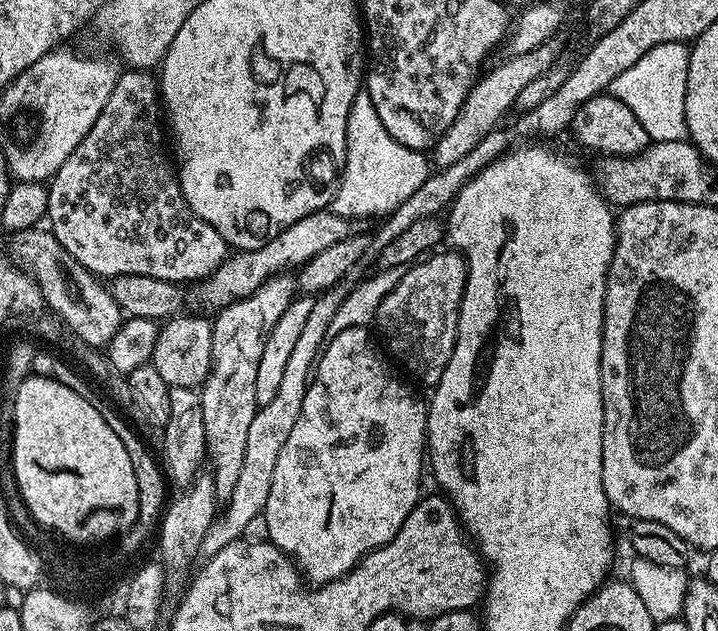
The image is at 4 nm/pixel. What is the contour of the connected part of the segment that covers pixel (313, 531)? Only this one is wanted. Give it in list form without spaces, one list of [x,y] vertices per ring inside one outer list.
[[[351,327],[342,329],[335,333],[324,344],[318,359],[315,362],[314,375],[308,385],[305,401],[302,402],[302,410],[290,436],[286,440],[281,453],[278,454],[278,462],[275,463],[274,478],[270,483],[270,494],[266,499],[263,516],[266,518],[266,530],[268,540],[276,547],[292,557],[297,568],[300,569],[303,579],[309,585],[319,586],[328,584],[331,580],[339,580],[340,577],[348,575],[354,565],[359,562],[368,552],[388,544],[398,534],[402,522],[414,510],[422,495],[420,489],[420,471],[426,468],[426,437],[428,435],[428,414],[425,401],[419,400],[398,377],[392,373],[393,365],[386,359],[381,345],[374,339],[373,333],[367,327]]]

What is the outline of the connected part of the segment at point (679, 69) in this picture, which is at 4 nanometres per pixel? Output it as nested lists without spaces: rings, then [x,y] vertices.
[[[666,42],[662,46],[654,46],[650,54],[652,60],[652,96],[623,97],[626,106],[634,110],[634,118],[642,122],[648,131],[649,141],[674,142],[685,139],[688,135],[686,126],[686,78],[688,77],[688,44]]]

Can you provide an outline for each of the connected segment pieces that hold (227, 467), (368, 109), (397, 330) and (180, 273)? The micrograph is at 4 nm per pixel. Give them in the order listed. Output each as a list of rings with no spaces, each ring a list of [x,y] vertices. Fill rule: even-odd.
[[[291,275],[272,276],[250,295],[236,300],[230,306],[219,309],[211,321],[213,334],[212,365],[199,389],[202,398],[202,426],[206,428],[206,460],[211,466],[217,501],[227,502],[234,484],[241,475],[242,462],[249,437],[250,422],[258,409],[256,383],[260,380],[260,363],[264,360],[264,348],[272,327],[282,318],[286,306],[294,299],[298,284]]]
[[[362,90],[350,106],[350,118],[346,122],[346,158],[340,185],[333,198],[330,211],[339,216],[347,216],[353,222],[359,222],[363,216],[383,218],[398,210],[402,202],[426,182],[430,171],[430,160],[423,152],[402,146],[390,138],[390,130],[382,126],[370,94]]]
[[[455,250],[440,251],[433,251],[424,262],[405,267],[401,280],[382,298],[374,321],[383,347],[390,356],[392,351],[391,359],[427,386],[436,385],[442,378],[446,362],[454,354],[460,303],[468,281],[463,256]]]
[[[148,70],[121,71],[116,77],[114,90],[110,94],[110,98],[106,98],[106,106],[102,106],[102,110],[98,114],[94,126],[90,126],[86,138],[82,138],[82,142],[74,150],[74,154],[70,154],[70,158],[66,158],[66,162],[62,162],[62,166],[56,171],[55,176],[52,177],[50,183],[47,185],[47,227],[50,229],[52,235],[55,236],[56,241],[79,264],[86,266],[86,270],[90,270],[94,276],[111,278],[113,276],[125,276],[126,274],[142,274],[146,278],[160,278],[166,282],[184,286],[187,285],[187,280],[199,282],[204,277],[209,276],[230,255],[230,245],[222,238],[222,234],[218,234],[218,230],[214,230],[214,226],[210,226],[210,222],[198,218],[198,214],[194,214],[194,210],[190,210],[190,206],[180,189],[180,181],[177,173],[174,171],[173,161],[170,159],[170,156],[170,161],[168,161],[168,156],[164,153],[164,136],[160,133],[160,124],[162,128],[162,97],[157,77]]]

